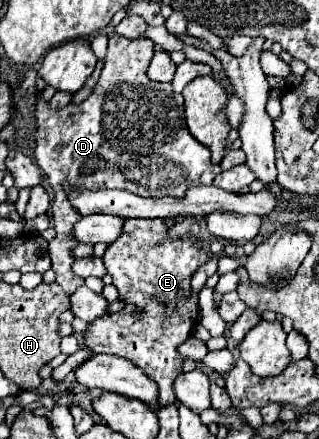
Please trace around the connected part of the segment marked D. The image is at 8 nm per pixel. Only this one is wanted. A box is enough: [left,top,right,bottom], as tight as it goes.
[36,36,222,294]

